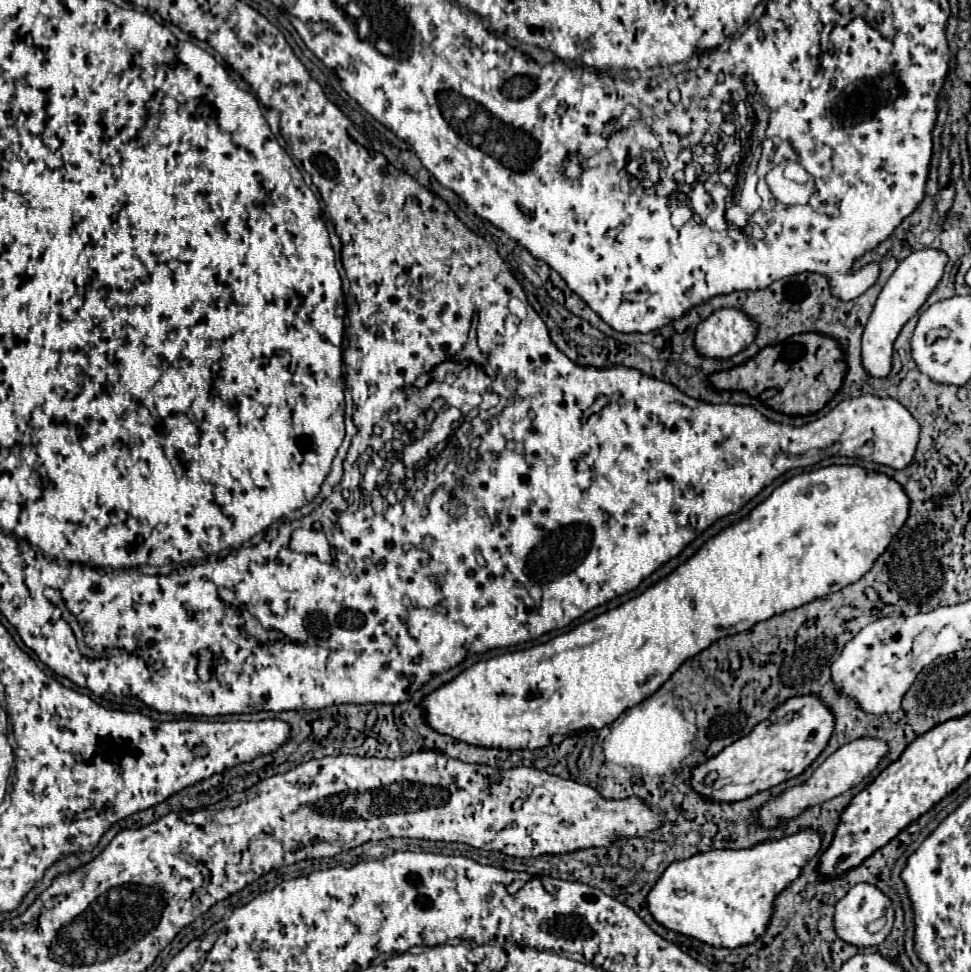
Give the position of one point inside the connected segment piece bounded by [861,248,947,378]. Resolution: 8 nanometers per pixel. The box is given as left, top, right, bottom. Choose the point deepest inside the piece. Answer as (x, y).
(915, 278)

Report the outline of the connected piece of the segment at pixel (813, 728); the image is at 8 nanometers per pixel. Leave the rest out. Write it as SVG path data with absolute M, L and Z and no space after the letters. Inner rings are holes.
M801 696L791 698L773 714L757 724L753 732L725 750L721 750L717 756L697 764L691 770L689 784L691 788L701 794L703 798L709 798L711 802L739 802L745 800L757 792L769 790L771 786L777 786L789 778L799 776L827 746L833 732L833 712L817 698L817 696ZM717 772L717 778L711 786L705 784L705 778Z

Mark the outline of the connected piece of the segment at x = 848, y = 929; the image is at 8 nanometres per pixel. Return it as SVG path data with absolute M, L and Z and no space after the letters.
M871 884L853 886L845 898L835 906L835 932L843 942L849 942L859 948L879 946L893 928L893 908L891 900Z

